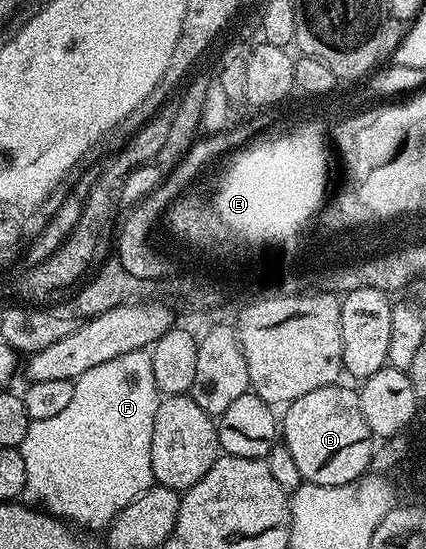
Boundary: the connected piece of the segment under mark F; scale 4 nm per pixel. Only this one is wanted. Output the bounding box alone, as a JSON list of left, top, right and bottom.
[20,350,160,528]

